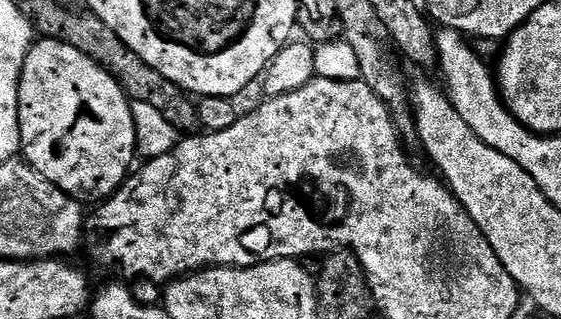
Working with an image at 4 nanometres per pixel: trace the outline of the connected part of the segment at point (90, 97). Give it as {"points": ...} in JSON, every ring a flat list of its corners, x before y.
{"points":[[39,38,25,56,19,77,19,140,27,165,58,190,80,200,110,198,127,181,131,161,137,158,131,103,117,80,85,52,52,38]]}

